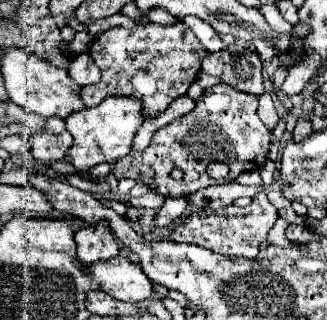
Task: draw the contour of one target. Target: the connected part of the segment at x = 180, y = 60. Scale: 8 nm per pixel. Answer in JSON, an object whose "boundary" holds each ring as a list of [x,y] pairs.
{"boundary":[[[182,21],[174,25],[144,23],[136,27],[112,27],[94,37],[88,53],[102,69],[102,81],[82,87],[86,107],[94,107],[112,95],[128,95],[142,103],[146,117],[156,117],[174,99],[186,95],[200,71],[200,59],[208,55],[198,37]]]}

